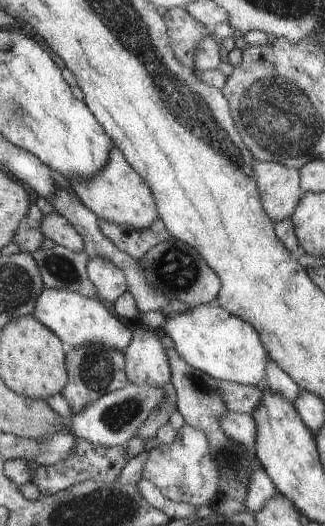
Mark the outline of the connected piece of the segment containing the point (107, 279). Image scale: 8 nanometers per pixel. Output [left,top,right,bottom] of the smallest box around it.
[86,256,129,303]

